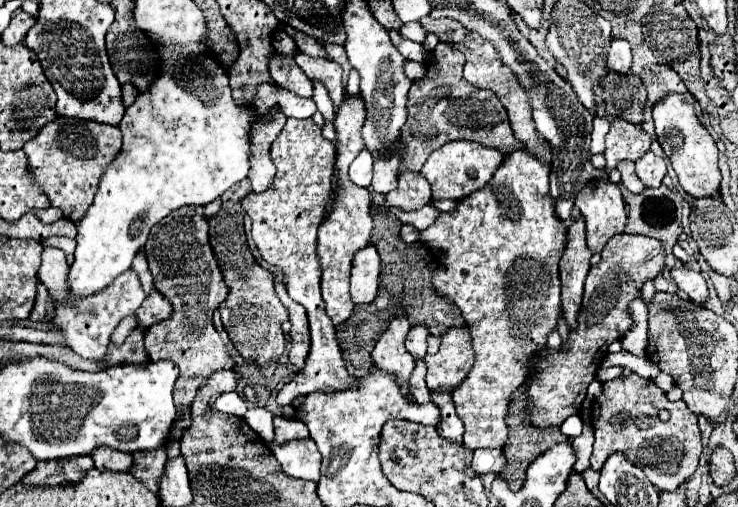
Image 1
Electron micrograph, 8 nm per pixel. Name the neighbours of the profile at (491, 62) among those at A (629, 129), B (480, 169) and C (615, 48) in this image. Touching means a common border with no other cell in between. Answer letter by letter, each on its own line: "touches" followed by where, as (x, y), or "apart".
A: apart
B: apart
C: apart

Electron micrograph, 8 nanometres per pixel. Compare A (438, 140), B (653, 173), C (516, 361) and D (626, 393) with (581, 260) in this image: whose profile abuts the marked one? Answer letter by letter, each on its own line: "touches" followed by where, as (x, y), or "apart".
A: apart
B: apart
C: touches (558, 267)
D: apart

